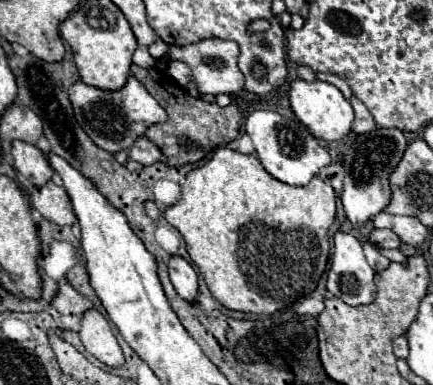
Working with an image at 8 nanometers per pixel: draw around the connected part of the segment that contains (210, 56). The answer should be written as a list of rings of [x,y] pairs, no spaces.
[[[209,38],[209,40],[199,40],[189,46],[169,46],[167,54],[161,58],[163,62],[171,60],[181,60],[189,64],[189,68],[195,74],[195,82],[201,94],[237,94],[243,88],[243,74],[237,68],[237,56],[239,56],[239,46],[237,42],[231,40],[221,40],[221,38]]]

